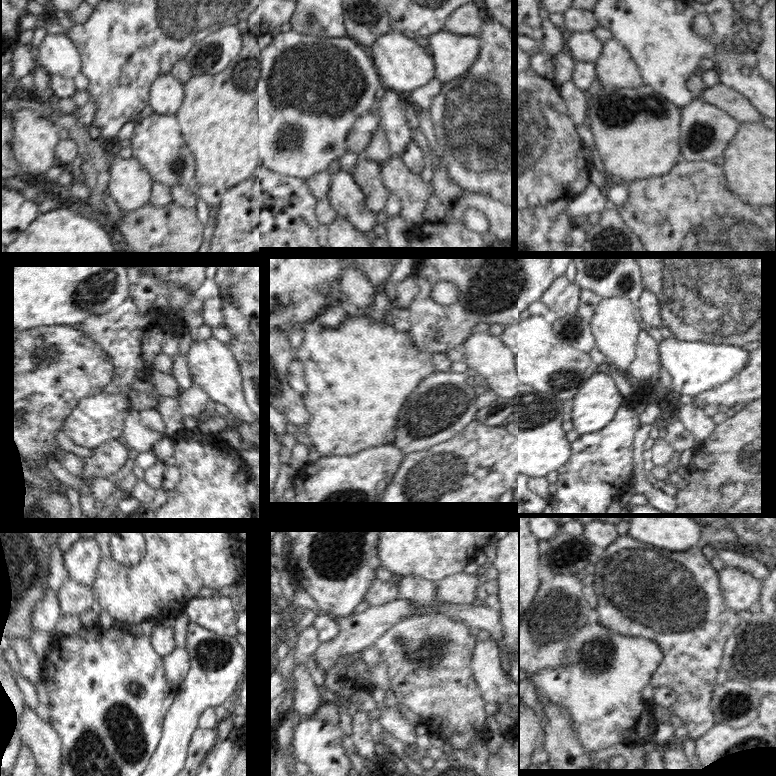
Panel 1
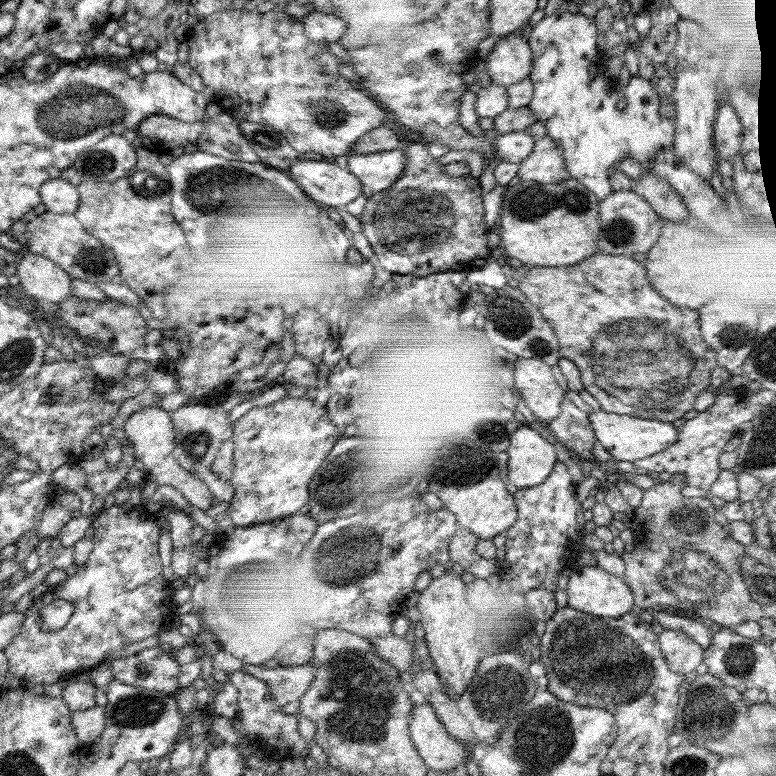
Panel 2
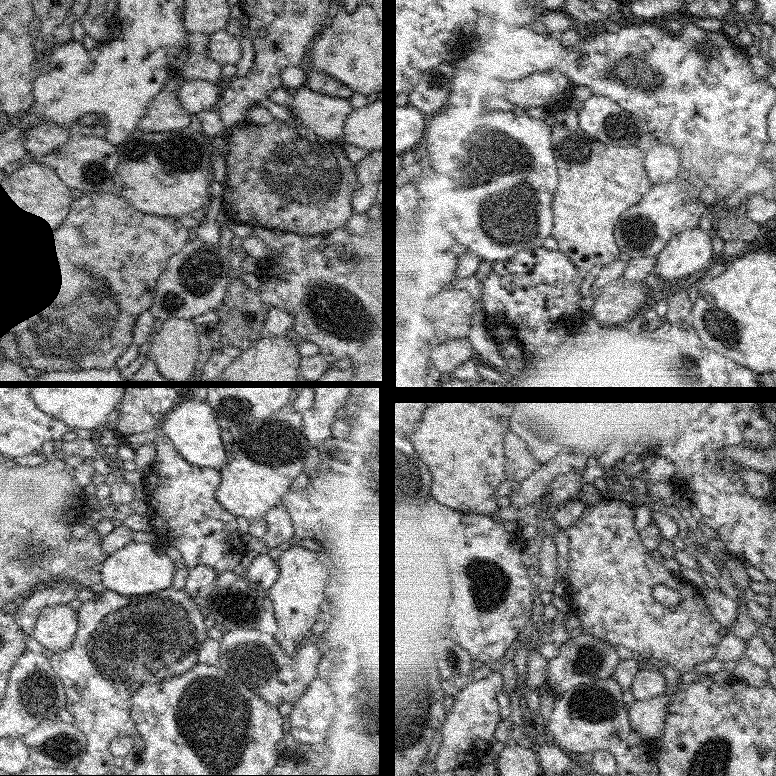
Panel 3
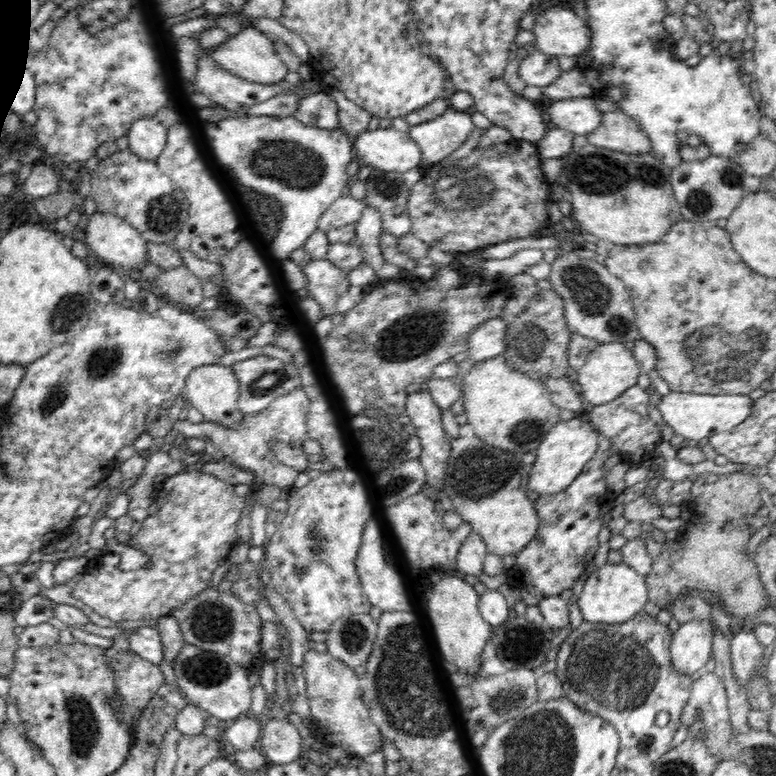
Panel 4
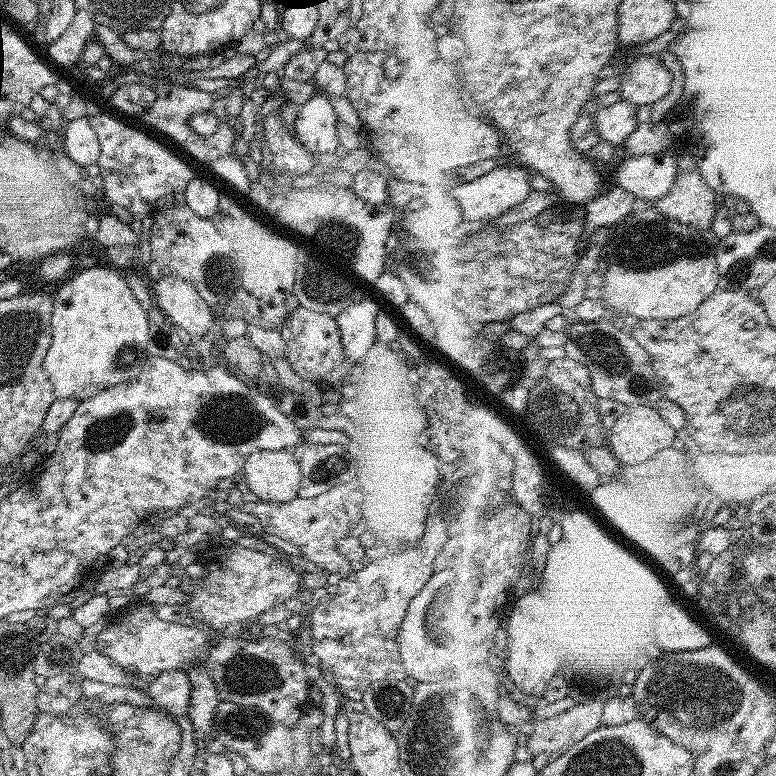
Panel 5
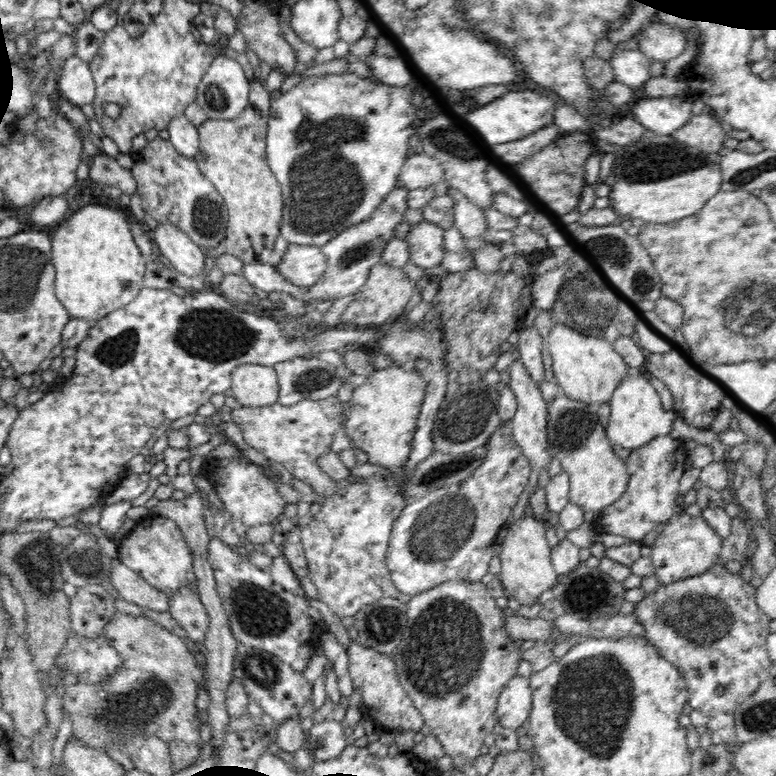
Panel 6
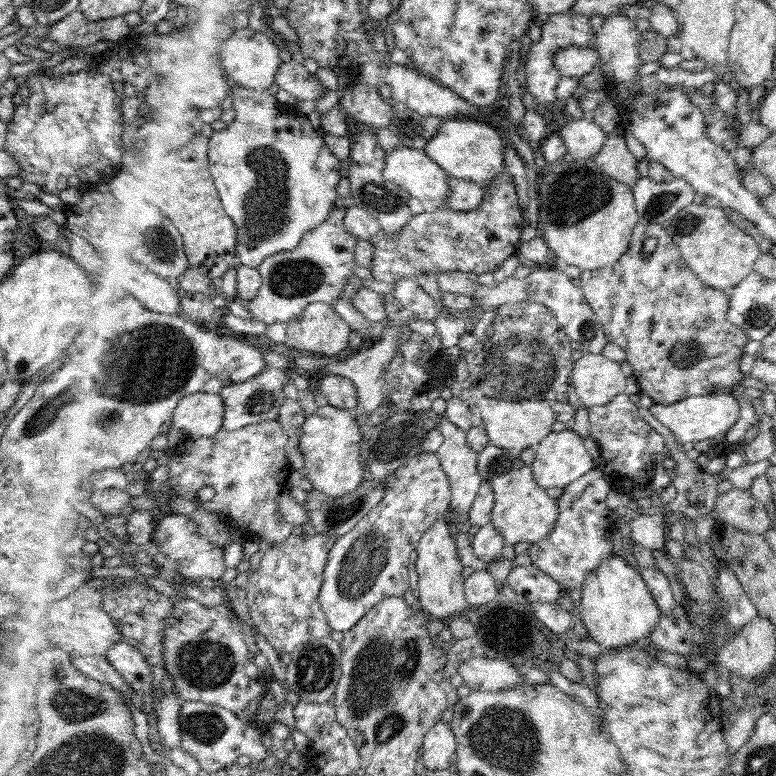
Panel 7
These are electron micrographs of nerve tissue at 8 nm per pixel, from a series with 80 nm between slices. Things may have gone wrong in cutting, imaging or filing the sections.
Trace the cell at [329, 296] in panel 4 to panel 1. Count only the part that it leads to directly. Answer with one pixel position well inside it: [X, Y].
[345, 196]

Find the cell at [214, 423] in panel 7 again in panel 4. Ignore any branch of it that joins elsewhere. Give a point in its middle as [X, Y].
[211, 389]

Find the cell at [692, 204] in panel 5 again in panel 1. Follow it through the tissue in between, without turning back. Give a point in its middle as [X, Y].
[617, 68]

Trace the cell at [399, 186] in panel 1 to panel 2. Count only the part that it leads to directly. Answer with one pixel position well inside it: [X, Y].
[356, 278]

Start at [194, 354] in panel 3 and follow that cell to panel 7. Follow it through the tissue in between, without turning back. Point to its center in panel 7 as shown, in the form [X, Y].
[596, 380]

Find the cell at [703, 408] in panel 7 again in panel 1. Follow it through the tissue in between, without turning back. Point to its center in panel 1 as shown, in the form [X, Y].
[696, 368]

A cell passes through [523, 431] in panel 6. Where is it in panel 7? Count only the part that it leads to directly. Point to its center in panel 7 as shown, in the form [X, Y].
[461, 464]

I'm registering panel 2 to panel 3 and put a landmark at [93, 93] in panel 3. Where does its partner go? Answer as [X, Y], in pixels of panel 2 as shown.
[621, 140]

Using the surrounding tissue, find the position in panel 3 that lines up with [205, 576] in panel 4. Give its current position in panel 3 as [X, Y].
[591, 612]

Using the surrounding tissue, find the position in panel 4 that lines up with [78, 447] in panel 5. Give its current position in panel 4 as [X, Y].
[35, 407]

